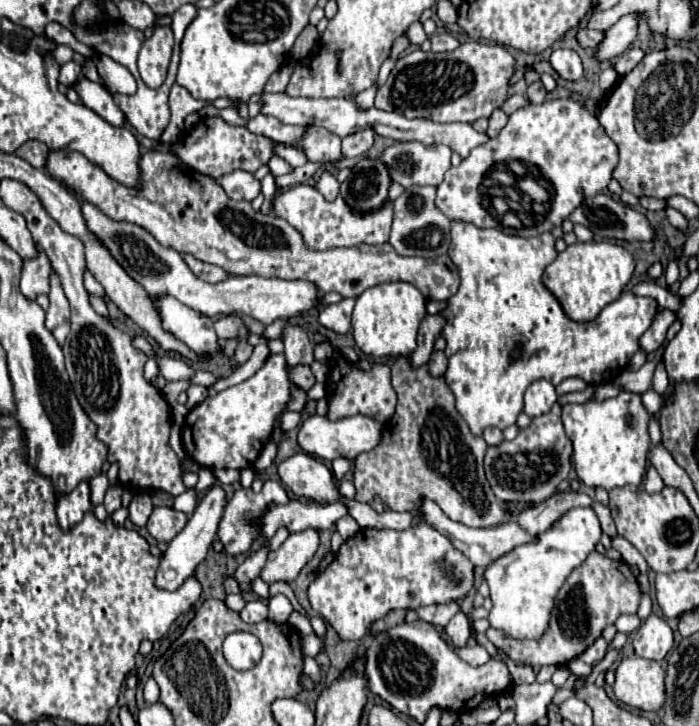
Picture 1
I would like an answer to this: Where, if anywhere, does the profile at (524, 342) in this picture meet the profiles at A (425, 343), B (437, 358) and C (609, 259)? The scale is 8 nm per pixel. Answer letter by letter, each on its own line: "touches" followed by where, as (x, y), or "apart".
A: touches (445, 322)
B: touches (446, 362)
C: touches (559, 301)

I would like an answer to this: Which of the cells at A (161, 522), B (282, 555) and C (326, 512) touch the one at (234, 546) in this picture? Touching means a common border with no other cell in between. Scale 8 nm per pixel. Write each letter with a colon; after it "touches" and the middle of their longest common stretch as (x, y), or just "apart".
A: apart
B: apart
C: touches (265, 513)

